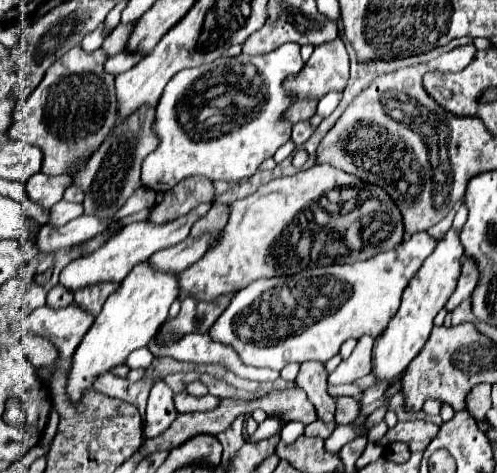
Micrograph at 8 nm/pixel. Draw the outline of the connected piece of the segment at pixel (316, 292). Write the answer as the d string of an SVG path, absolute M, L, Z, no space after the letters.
M416 232L408 240L400 242L396 248L388 252L378 252L368 260L310 268L292 276L262 278L260 282L254 282L252 286L246 286L244 290L238 290L234 294L224 314L214 322L210 336L216 342L230 344L246 366L256 366L256 368L266 366L272 370L282 370L290 362L300 362L300 364L306 360L326 362L334 354L338 354L340 346L348 338L358 340L364 334L376 338L378 334L384 332L384 328L392 320L392 310L396 310L400 304L402 288L410 284L410 280L416 276L424 260L434 252L436 244L438 242L428 232Z

